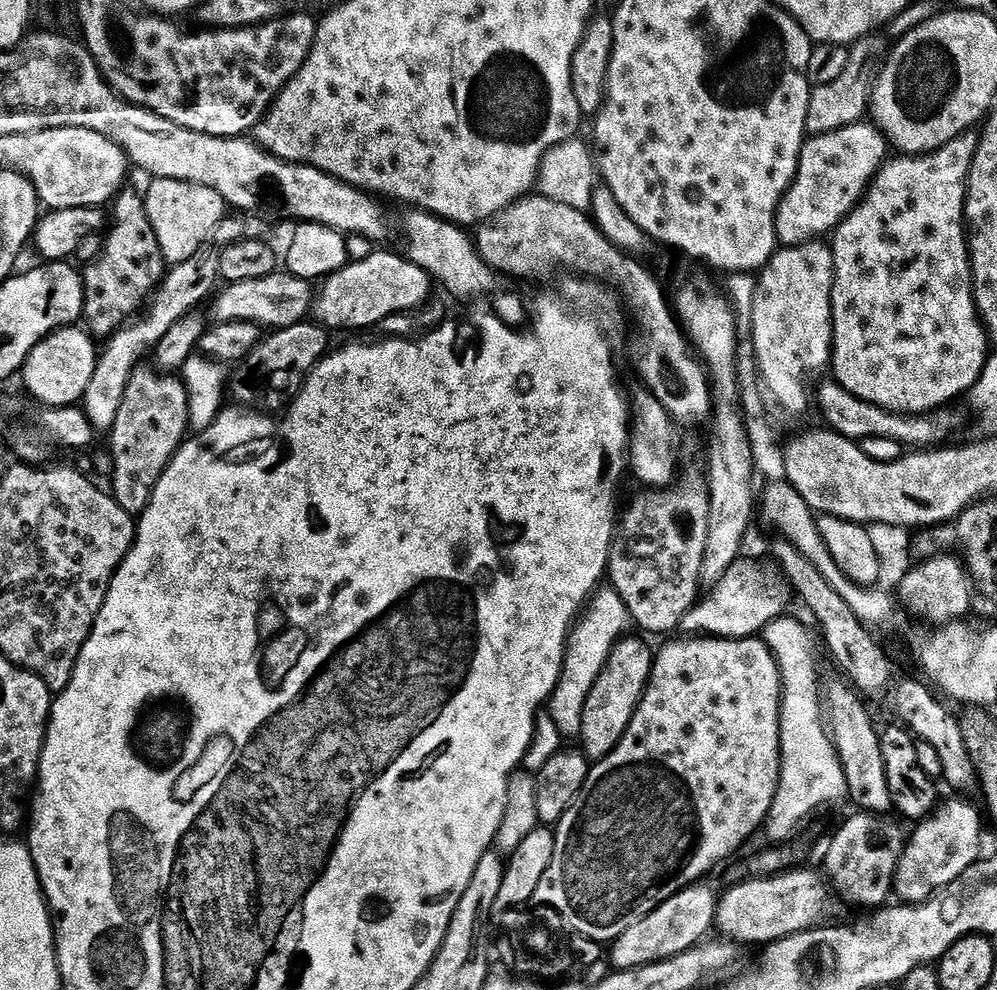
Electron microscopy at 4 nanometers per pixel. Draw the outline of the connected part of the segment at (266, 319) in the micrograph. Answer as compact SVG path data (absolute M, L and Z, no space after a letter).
M273 271L271 276L257 276L229 283L229 288L217 298L216 305L212 308L213 314L217 316L215 319L222 324L232 324L235 320L261 326L269 324L269 329L272 330L289 328L291 324L305 319L313 307L313 281L299 274L287 276L280 271Z

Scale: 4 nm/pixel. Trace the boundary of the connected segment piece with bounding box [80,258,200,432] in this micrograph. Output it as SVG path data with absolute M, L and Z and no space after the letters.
M193 258L173 265L170 273L167 273L164 280L161 281L160 289L157 289L151 297L150 315L144 317L136 326L132 326L120 334L115 333L108 338L110 340L97 359L95 372L87 383L80 402L87 420L95 431L111 431L113 422L116 421L117 414L120 412L128 383L138 366L136 364L141 350L156 343L156 345L163 343L173 326L187 317L189 312L186 311L199 302L200 298L196 295L196 290L200 280L200 266L197 262L198 260Z

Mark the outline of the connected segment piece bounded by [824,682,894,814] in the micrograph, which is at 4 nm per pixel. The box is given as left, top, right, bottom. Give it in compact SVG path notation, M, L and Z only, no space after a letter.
M840 682L832 683L824 692L824 710L828 733L836 747L848 783L848 796L865 812L888 814L893 811L892 795L884 770L884 752L881 735L877 734L863 697Z

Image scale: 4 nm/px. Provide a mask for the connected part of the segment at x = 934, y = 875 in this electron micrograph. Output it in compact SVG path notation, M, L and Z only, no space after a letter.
M958 800L941 801L933 813L919 821L913 828L915 828L913 834L911 832L902 853L897 857L892 876L893 891L897 892L901 897L899 899L906 904L919 904L929 900L935 891L958 879L973 863L974 855L968 847L960 843L960 839L963 836L968 840L979 838L980 816L977 810L968 802L962 803Z

